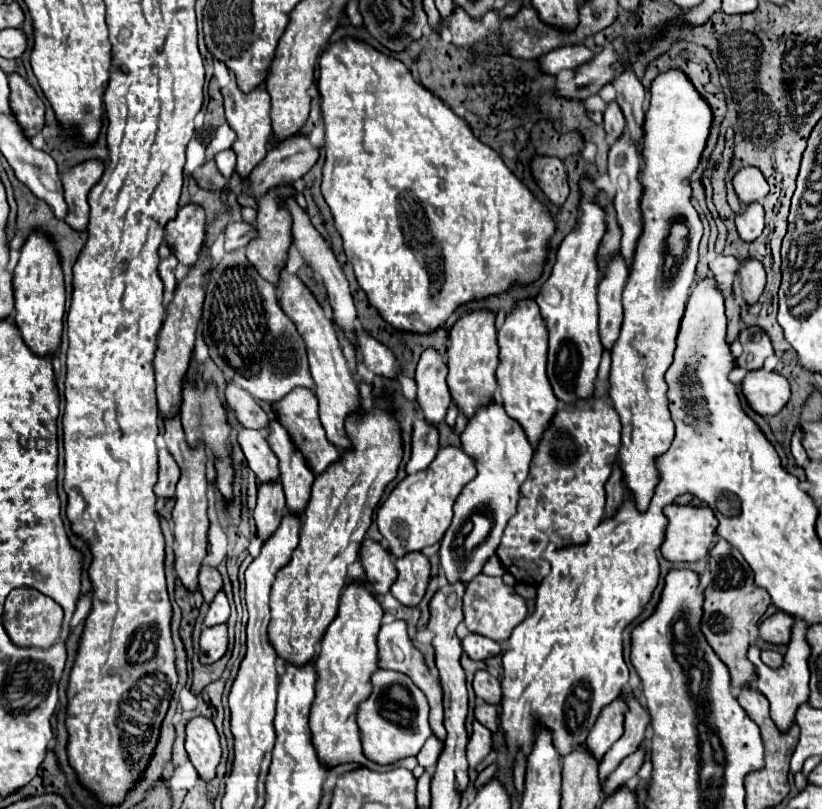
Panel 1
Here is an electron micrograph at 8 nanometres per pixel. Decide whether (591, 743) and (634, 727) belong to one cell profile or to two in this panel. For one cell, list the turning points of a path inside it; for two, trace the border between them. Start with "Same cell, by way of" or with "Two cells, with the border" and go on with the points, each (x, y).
Two cells, with the border (598, 764), (604, 760), (609, 749), (624, 733), (623, 723), (626, 705), (624, 704), (624, 699), (619, 697)

